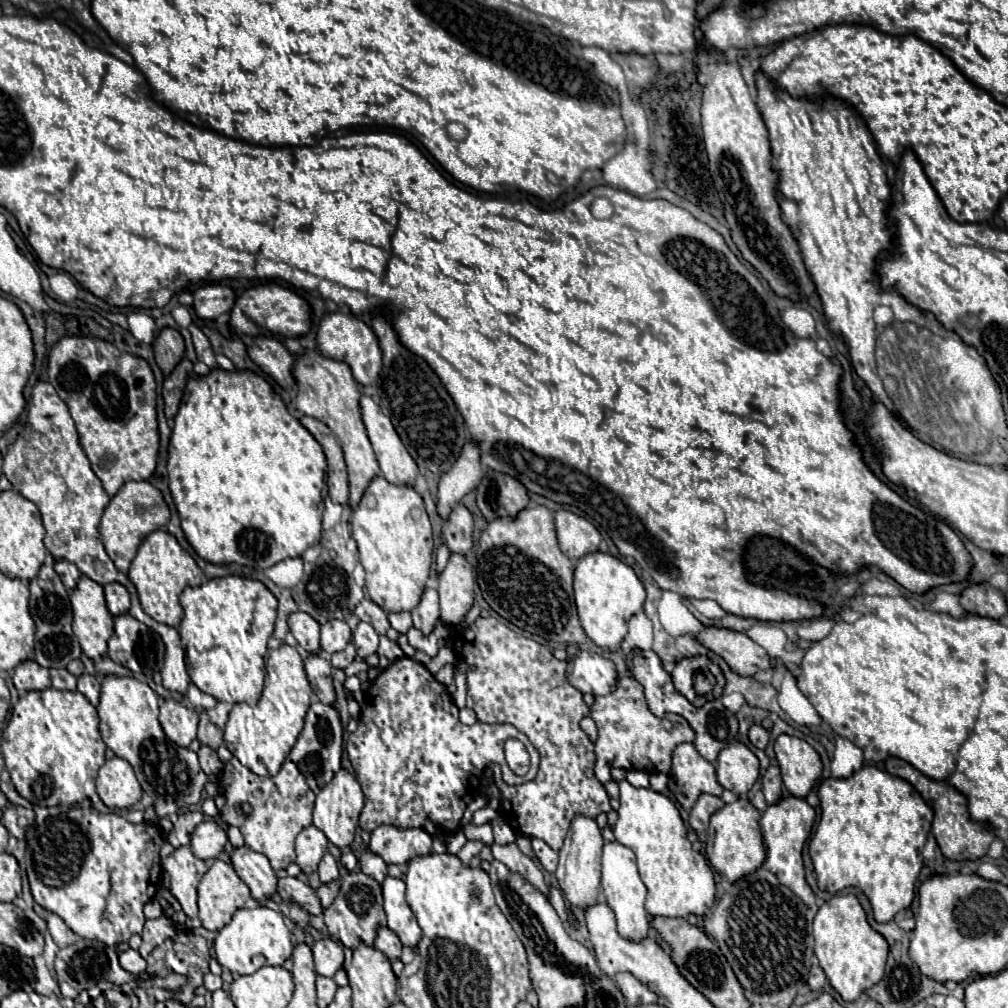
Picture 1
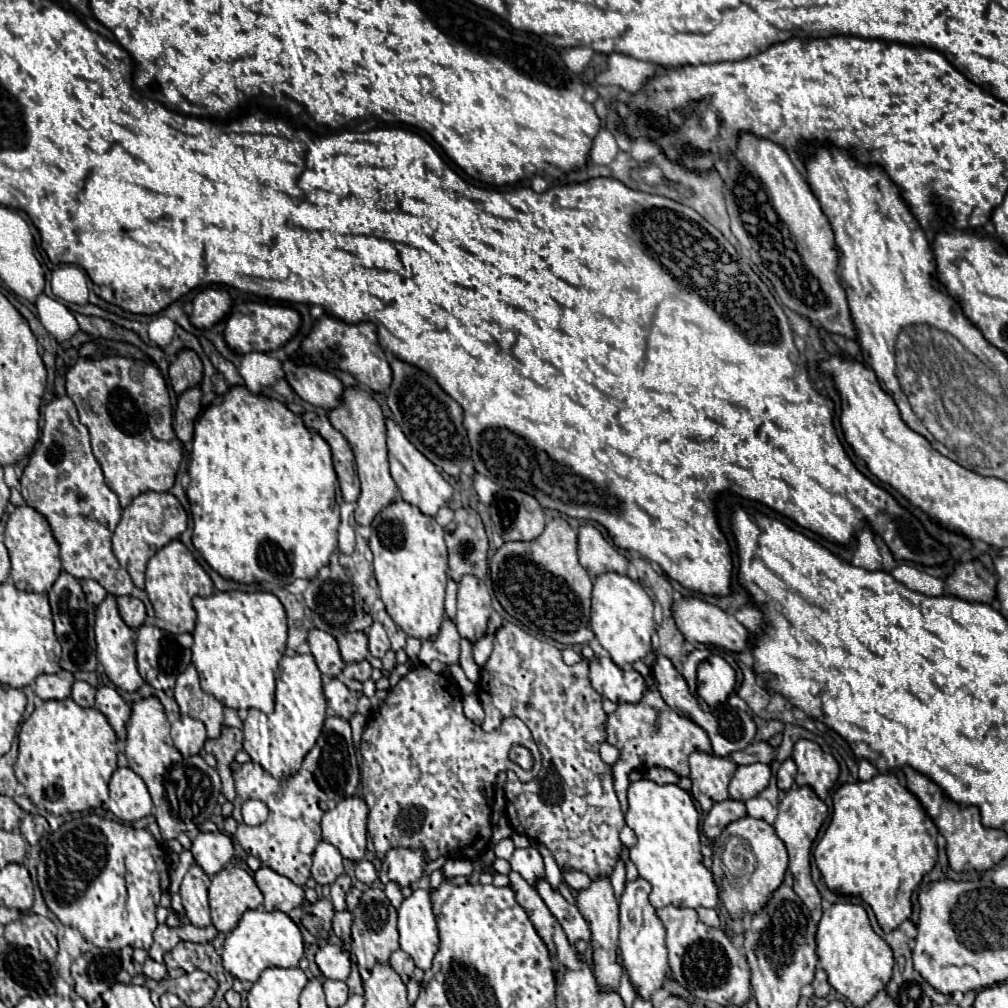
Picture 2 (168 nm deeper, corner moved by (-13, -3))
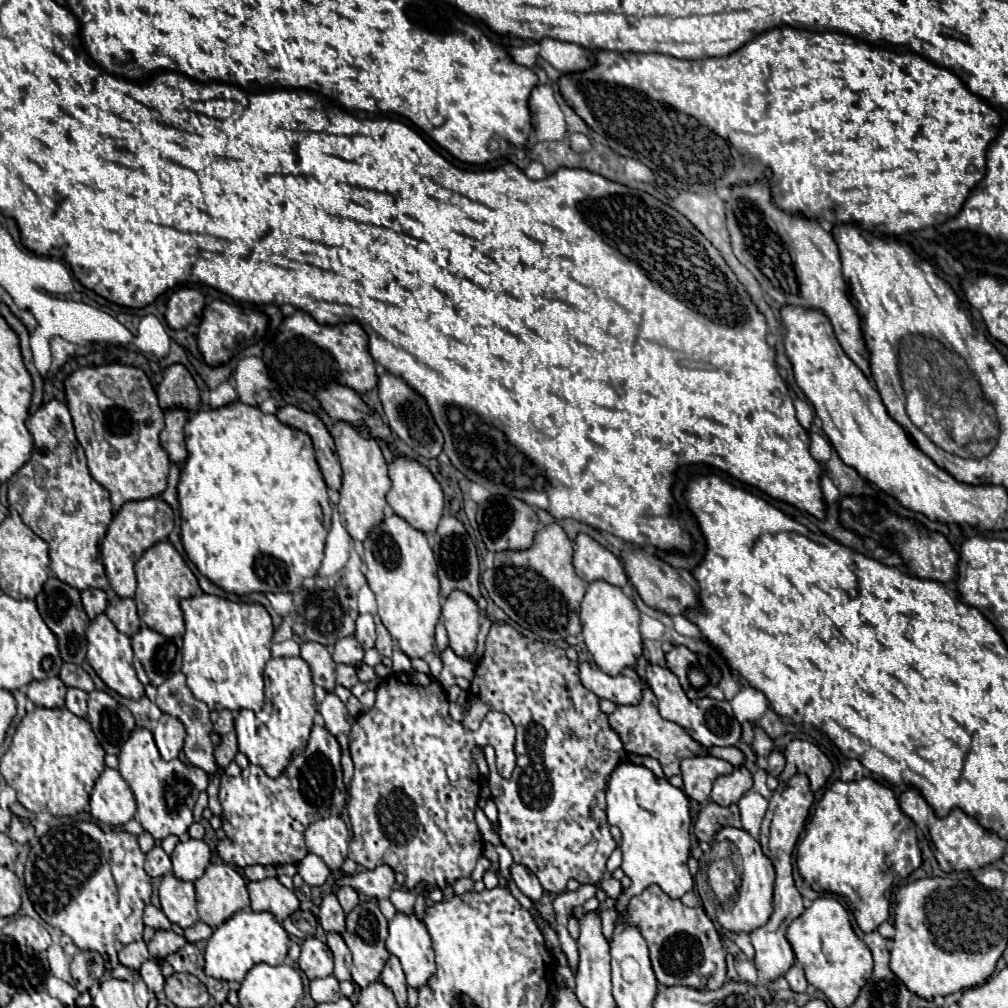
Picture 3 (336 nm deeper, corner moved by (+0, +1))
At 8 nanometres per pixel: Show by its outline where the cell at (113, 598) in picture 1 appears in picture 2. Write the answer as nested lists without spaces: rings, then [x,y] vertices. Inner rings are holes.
[[[119,596],[117,598],[117,608],[119,608],[119,614],[121,618],[125,620],[125,624],[131,628],[131,630],[137,630],[139,626],[145,624],[145,604],[139,600],[139,598],[133,598],[133,596]]]

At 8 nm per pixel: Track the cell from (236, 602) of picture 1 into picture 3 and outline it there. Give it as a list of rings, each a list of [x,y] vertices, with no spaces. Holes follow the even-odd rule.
[[[202,594],[180,600],[186,620],[182,674],[192,694],[210,710],[260,710],[264,706],[264,664],[270,658],[272,620],[262,604],[230,602]]]

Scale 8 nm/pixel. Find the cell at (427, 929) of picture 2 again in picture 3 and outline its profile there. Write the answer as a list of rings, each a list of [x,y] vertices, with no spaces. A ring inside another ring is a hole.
[[[396,912],[396,916],[388,922],[386,948],[390,954],[400,958],[406,984],[416,990],[424,986],[436,970],[428,928],[416,914]]]

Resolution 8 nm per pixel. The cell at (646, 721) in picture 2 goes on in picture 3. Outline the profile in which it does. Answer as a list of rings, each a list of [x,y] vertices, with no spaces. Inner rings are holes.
[[[644,686],[642,690],[642,700],[634,706],[618,706],[610,716],[608,716],[610,728],[620,736],[626,754],[640,754],[640,756],[652,756],[660,762],[666,778],[680,774],[680,760],[688,758],[688,756],[700,756],[700,754],[712,754],[716,758],[722,758],[726,762],[730,762],[732,766],[742,766],[744,764],[744,754],[742,750],[738,750],[736,746],[726,746],[726,748],[710,748],[704,750],[704,746],[700,746],[680,724],[664,720],[658,714],[658,706],[656,706],[656,696],[652,694],[652,690],[648,686]]]

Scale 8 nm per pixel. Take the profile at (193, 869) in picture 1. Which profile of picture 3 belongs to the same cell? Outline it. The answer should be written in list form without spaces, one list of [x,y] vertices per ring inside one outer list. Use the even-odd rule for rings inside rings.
[[[172,872],[162,878],[160,904],[168,920],[180,928],[188,928],[198,922],[194,884],[176,878]]]

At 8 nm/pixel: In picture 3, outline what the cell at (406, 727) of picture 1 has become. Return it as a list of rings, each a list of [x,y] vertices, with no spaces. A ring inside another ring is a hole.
[[[400,672],[382,680],[376,690],[374,706],[354,720],[348,738],[354,760],[354,776],[348,790],[350,800],[346,806],[354,832],[348,858],[364,868],[376,868],[380,864],[392,866],[396,872],[406,876],[404,886],[408,890],[420,880],[426,882],[426,888],[444,888],[444,882],[456,882],[458,878],[470,876],[484,846],[482,834],[474,820],[480,794],[480,774],[478,764],[472,758],[472,750],[490,744],[496,750],[498,772],[510,778],[516,768],[516,730],[512,720],[506,714],[492,710],[482,720],[480,730],[466,730],[460,722],[450,718],[448,696],[436,678],[420,672]]]

